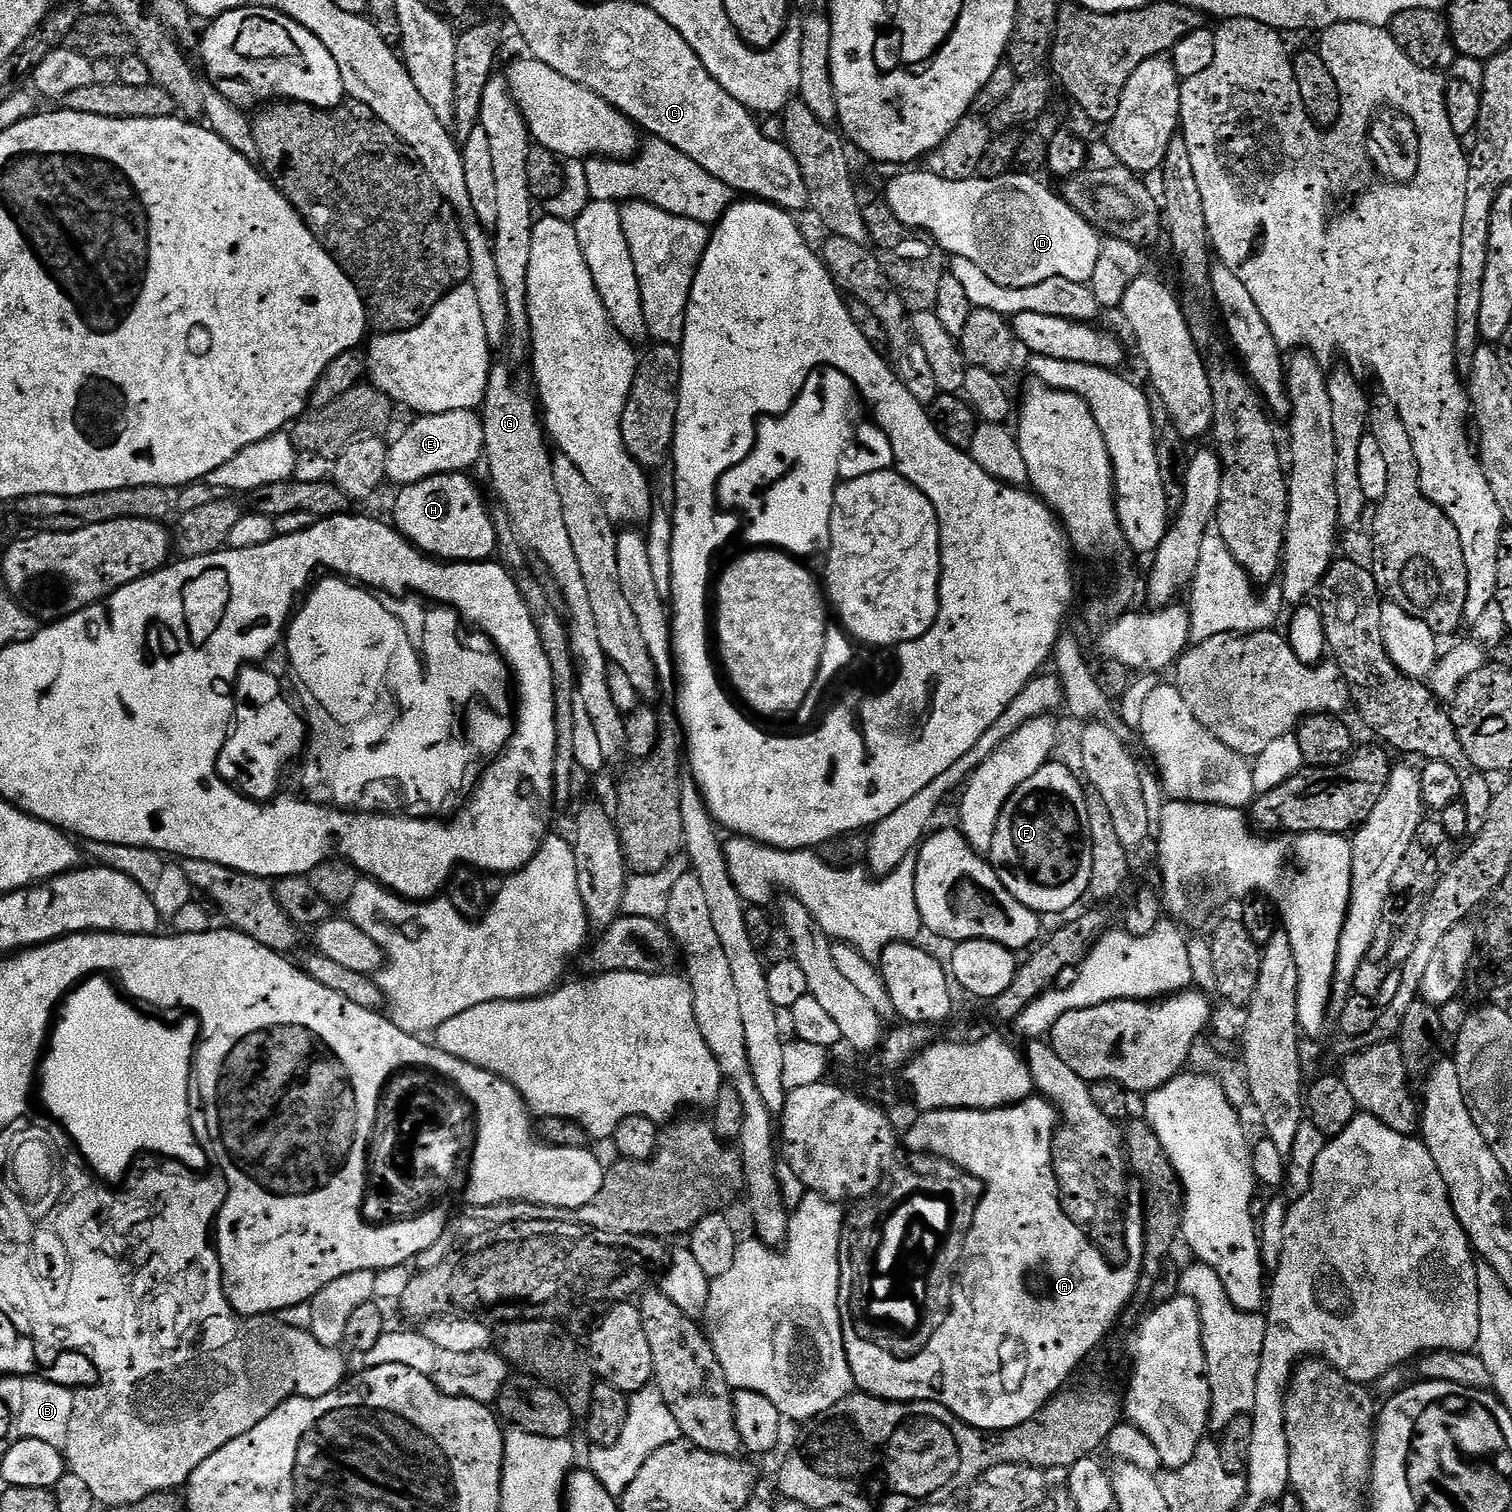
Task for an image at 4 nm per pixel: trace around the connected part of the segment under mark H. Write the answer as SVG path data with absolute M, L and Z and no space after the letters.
M447 472L441 476L431 476L422 482L405 484L396 496L396 505L392 508L391 523L408 541L427 556L445 562L466 562L478 564L488 562L497 555L496 531L490 511L490 504L484 501L480 488L471 480L471 475L463 472Z

